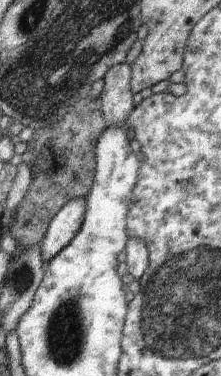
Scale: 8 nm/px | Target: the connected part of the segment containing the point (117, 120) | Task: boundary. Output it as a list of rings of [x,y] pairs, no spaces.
[[[127,62],[112,66],[103,77],[104,87],[99,97],[108,126],[126,124],[125,121],[135,106],[129,83],[131,65]]]

